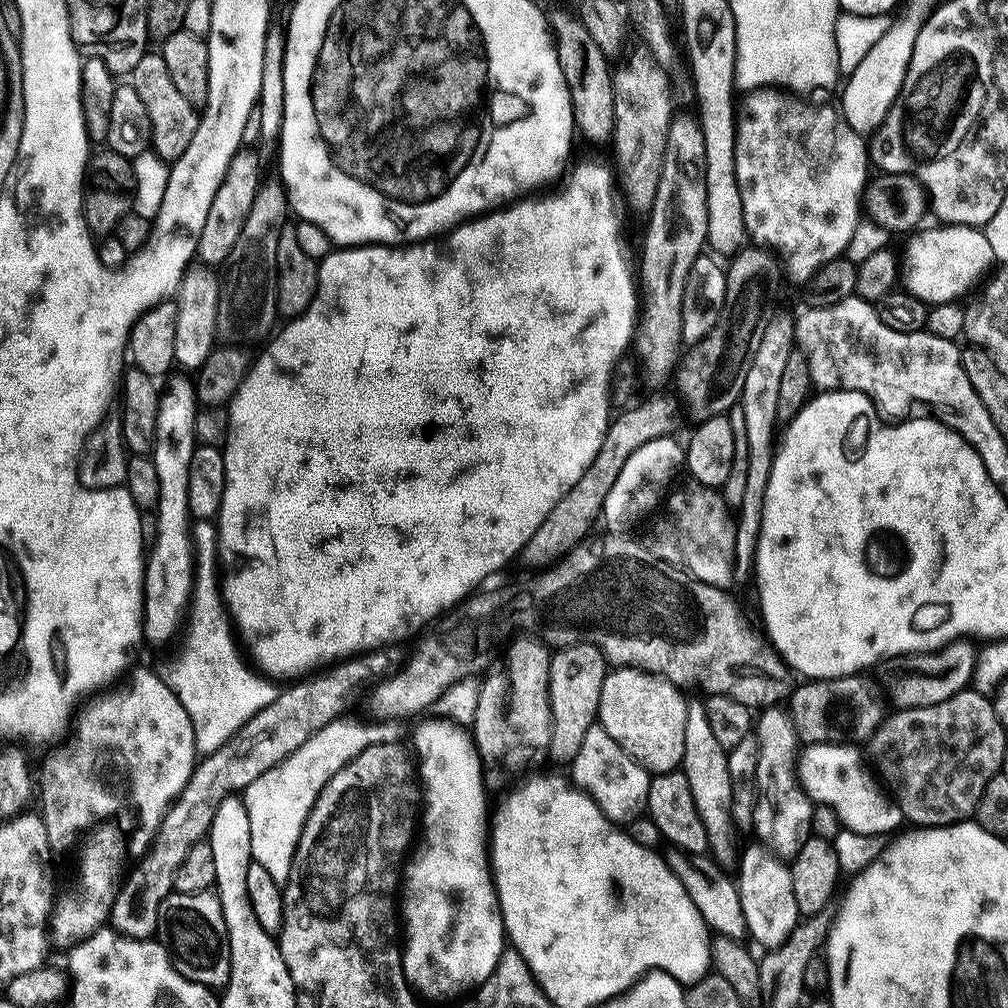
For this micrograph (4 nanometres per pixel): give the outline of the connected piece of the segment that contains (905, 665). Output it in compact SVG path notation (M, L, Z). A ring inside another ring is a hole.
M961 638L952 640L934 652L917 652L887 661L884 684L888 687L889 698L896 703L895 707L903 710L934 706L965 691L972 684L972 676L976 673L978 648L972 644L975 643L971 639Z

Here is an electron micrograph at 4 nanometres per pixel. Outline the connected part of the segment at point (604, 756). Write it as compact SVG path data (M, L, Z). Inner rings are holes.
M593 726L586 730L586 738L582 738L582 746L578 746L578 754L570 762L570 768L573 785L585 792L613 824L627 825L647 809L650 773L637 760L630 758L630 754L626 754L626 750L622 750L604 728Z

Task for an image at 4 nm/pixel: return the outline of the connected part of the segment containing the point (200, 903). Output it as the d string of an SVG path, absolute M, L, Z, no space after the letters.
M175 890L161 903L160 913L157 916L155 935L160 945L168 952L174 970L182 974L190 982L198 982L202 986L213 990L220 990L227 985L230 978L230 946L228 945L228 931L226 918L222 918L222 906L215 891L199 892L198 894L182 894Z

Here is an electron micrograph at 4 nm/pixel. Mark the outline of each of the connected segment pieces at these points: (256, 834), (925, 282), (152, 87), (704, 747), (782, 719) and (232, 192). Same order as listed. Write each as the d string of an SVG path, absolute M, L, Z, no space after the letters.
M339 718L323 726L308 741L289 756L266 770L243 788L242 799L246 814L250 814L250 850L252 859L263 866L278 885L285 885L290 878L292 859L300 841L304 824L312 812L322 790L357 756L372 746L395 744L400 740L399 723L376 722L363 724L360 720Z
M948 226L923 229L924 234L908 244L907 291L929 306L959 301L964 288L980 276L982 236L976 230L953 230Z
M159 51L145 52L138 66L134 66L130 73L130 83L134 90L138 90L138 98L142 98L146 114L150 114L152 148L156 155L167 162L173 162L186 154L186 146L190 146L190 138L194 138L194 130L198 130L200 125L198 109L178 90Z
M694 698L689 699L686 710L686 742L682 771L686 774L686 782L690 782L690 794L694 794L694 806L698 806L698 814L702 818L702 826L706 826L708 842L713 853L730 851L732 844L728 839L732 834L734 835L730 814L732 782L730 770L727 769L727 758L728 752L722 746L718 746L718 738L714 738L710 730L704 704Z
M780 706L767 707L759 713L754 724L754 737L759 743L756 777L754 781L755 804L751 827L761 845L781 858L791 858L802 850L812 836L812 810L814 801L800 784L798 761L802 741L792 725L791 715Z
M241 148L227 167L225 180L219 184L210 211L206 216L206 226L202 228L197 244L197 257L208 264L223 265L232 255L232 250L241 238L242 226L249 217L253 200L260 185L260 162L253 149Z

